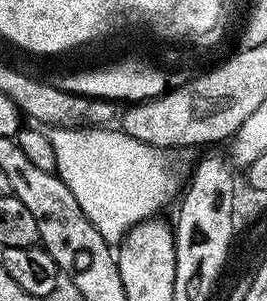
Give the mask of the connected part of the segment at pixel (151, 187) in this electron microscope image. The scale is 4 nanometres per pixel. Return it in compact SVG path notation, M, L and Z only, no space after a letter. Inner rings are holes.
M52 126L46 135L56 151L58 177L68 184L76 204L106 242L121 242L132 227L155 217L169 200L174 170L163 147L144 144L118 128L62 130Z

